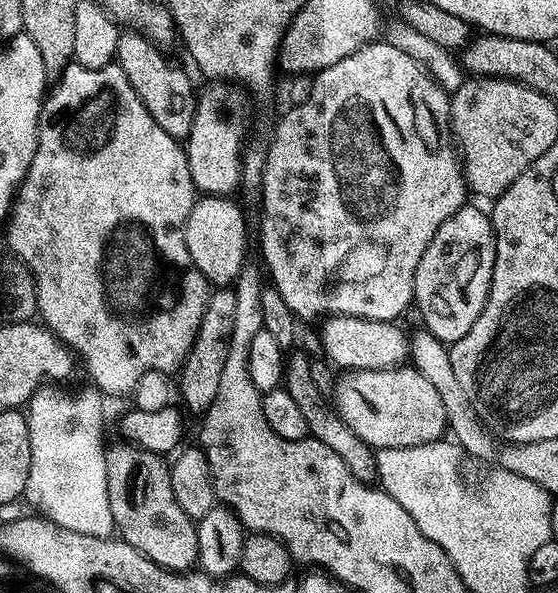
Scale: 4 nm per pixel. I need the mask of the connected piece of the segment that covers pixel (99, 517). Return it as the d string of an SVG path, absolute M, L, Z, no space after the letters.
M45 384L38 388L29 398L25 406L25 419L27 420L27 434L30 443L30 471L25 485L24 501L28 501L42 517L49 518L53 523L60 527L68 528L75 532L81 532L83 535L99 536L100 538L110 537L115 530L114 518L109 508L108 480L107 480L107 441L105 442L103 434L105 432L105 401L104 395L96 387L87 386L77 392L67 392L57 388L55 384Z

